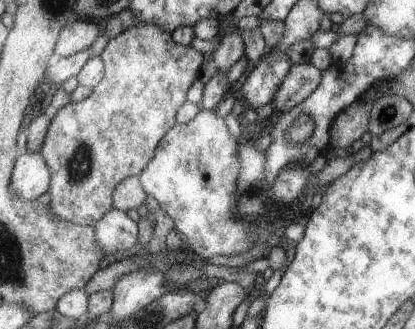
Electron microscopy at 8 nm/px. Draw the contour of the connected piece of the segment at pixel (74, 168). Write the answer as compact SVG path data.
M153 23L129 26L110 39L103 49L100 56L105 73L93 88L93 93L87 99L50 112L51 123L39 153L49 166L49 173L52 173L48 189L51 196L49 209L57 221L94 227L97 221L112 211L115 187L123 179L138 176L148 167L160 141L177 123L175 113L187 101L187 89L199 77L203 55L190 45L178 44L171 35Z

